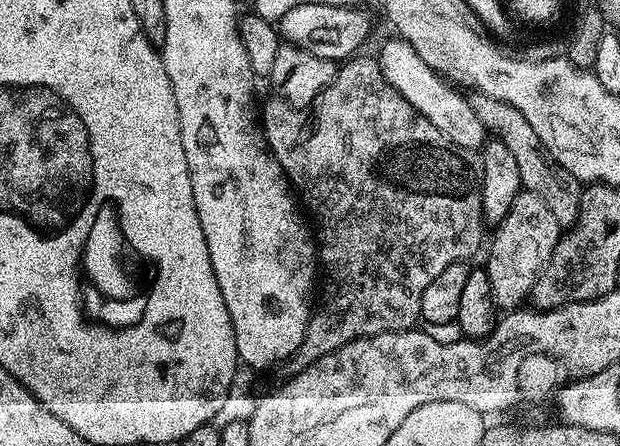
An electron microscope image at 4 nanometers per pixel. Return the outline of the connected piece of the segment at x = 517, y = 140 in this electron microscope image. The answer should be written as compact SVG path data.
M475 95L470 98L472 107L477 111L477 119L481 119L484 130L494 140L505 143L517 163L517 171L521 171L521 183L523 189L528 193L537 195L545 199L545 207L553 211L560 227L570 227L575 224L579 214L579 194L581 192L581 182L565 167L561 167L547 150L544 149L541 139L537 139L537 131L529 127L529 122L517 107L507 103L501 103L492 97Z

